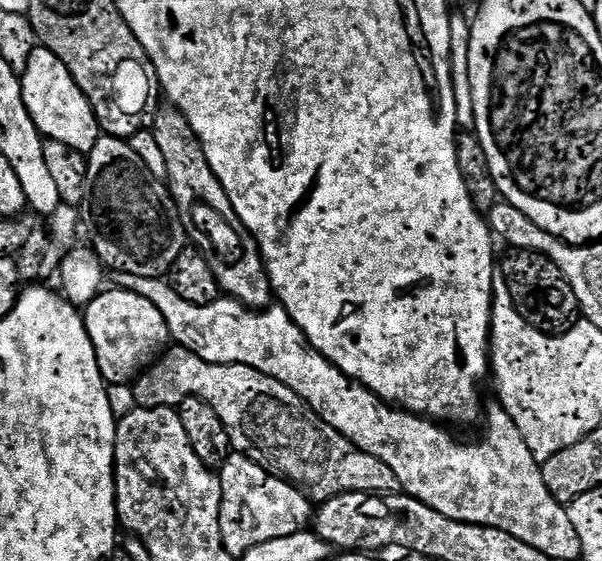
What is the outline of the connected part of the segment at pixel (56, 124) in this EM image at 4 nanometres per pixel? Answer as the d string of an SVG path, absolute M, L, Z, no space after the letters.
M37 45L29 54L29 63L22 74L22 86L26 109L45 140L62 141L62 145L70 145L70 149L85 153L94 149L102 134L100 122L59 55L50 53L46 46Z

